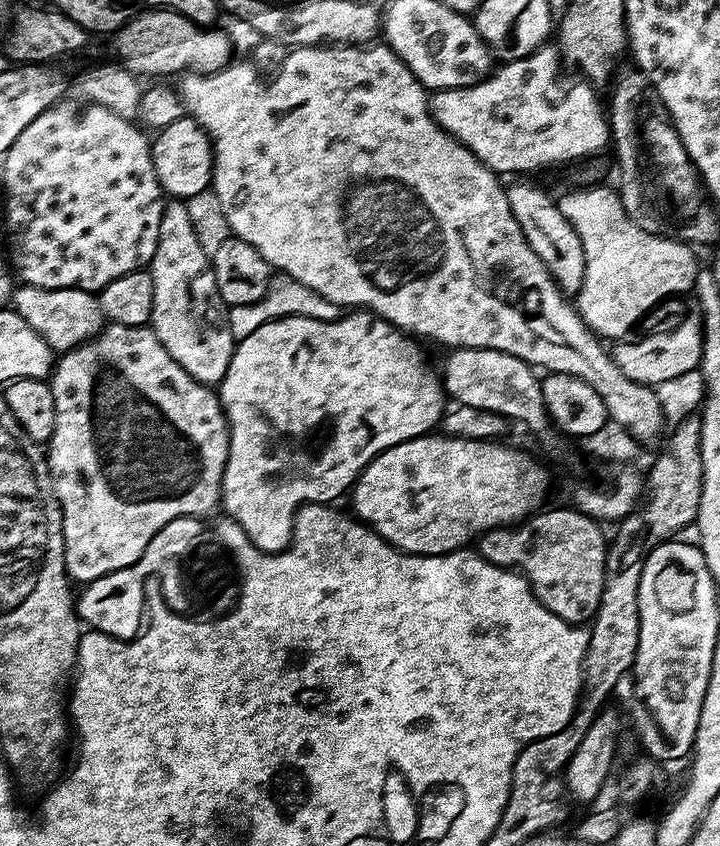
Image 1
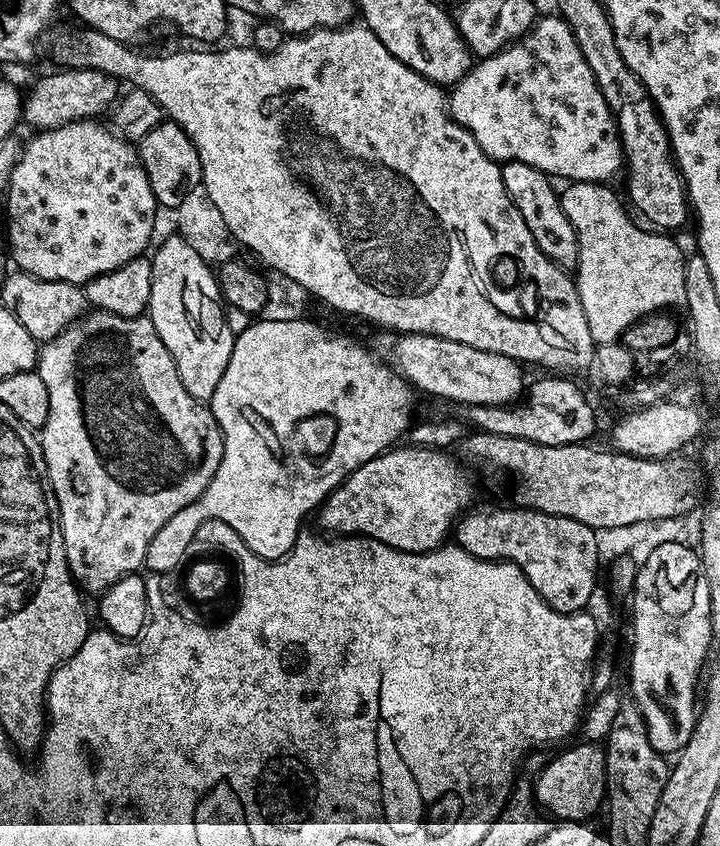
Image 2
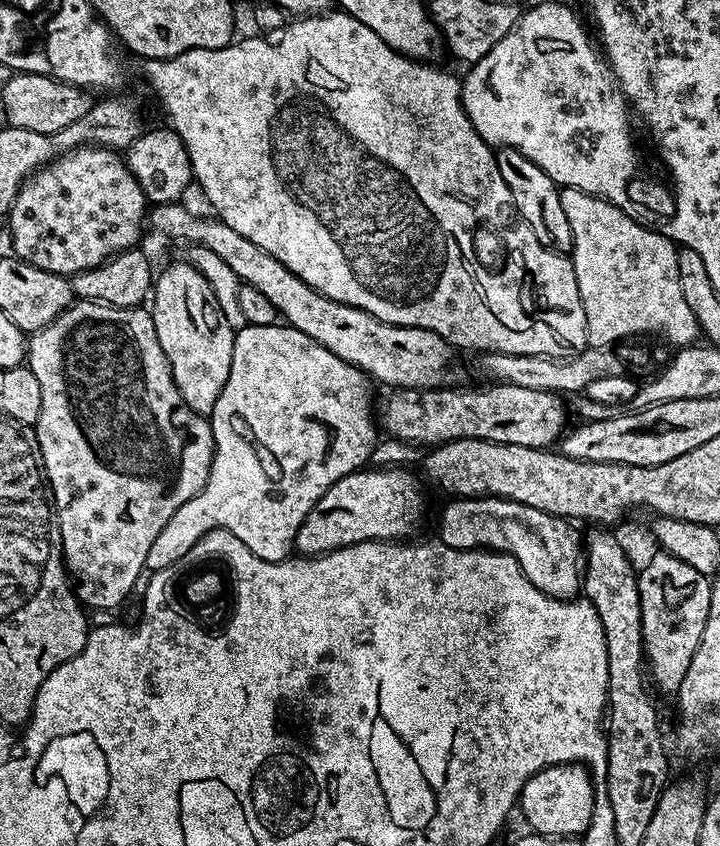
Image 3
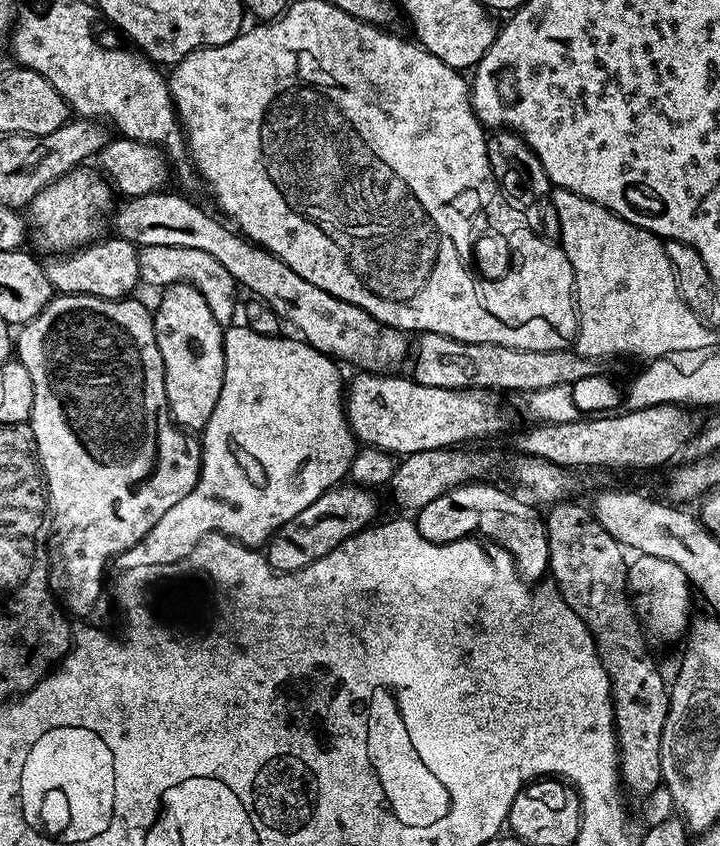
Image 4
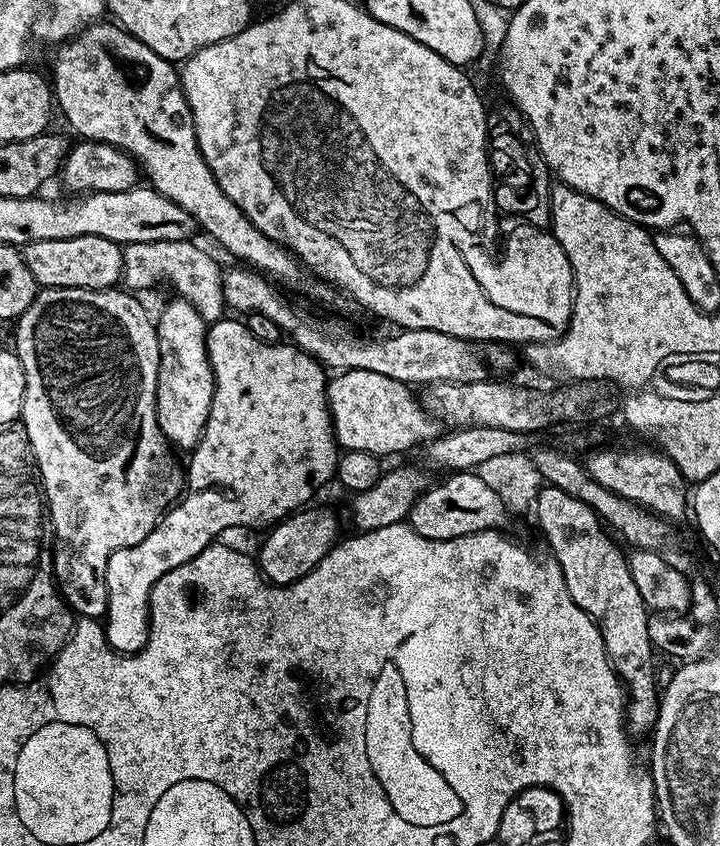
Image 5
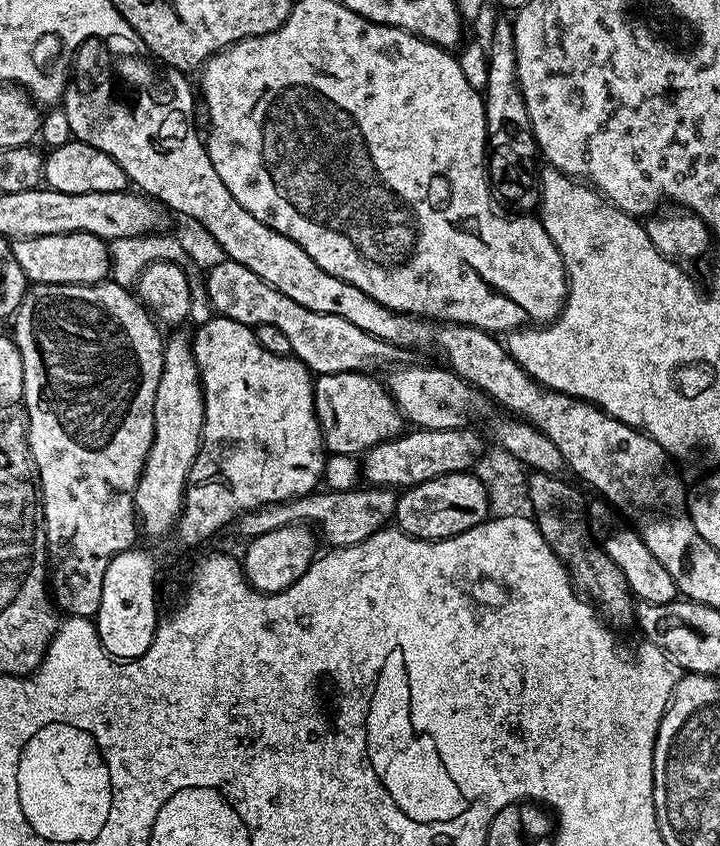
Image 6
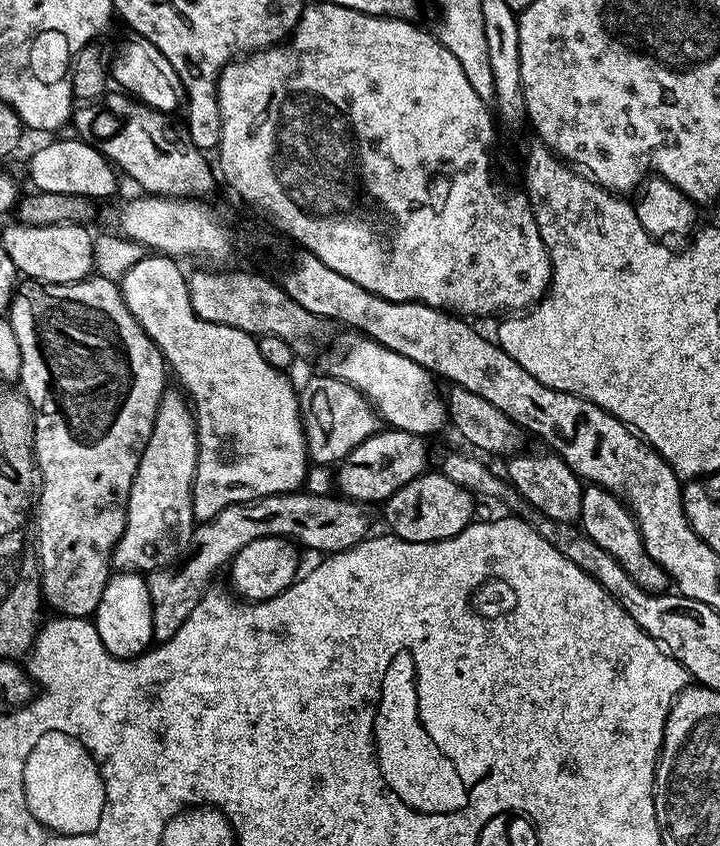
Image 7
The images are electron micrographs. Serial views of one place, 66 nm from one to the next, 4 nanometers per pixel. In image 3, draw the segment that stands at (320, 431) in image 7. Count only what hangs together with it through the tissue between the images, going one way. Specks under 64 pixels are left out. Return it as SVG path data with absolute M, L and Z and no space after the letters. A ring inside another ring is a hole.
M499 382L487 386L489 388L464 388L461 392L456 386L389 391L388 401L384 404L383 431L385 428L389 437L419 446L474 438L514 446L548 448L564 435L569 421L563 395L546 390L526 390L526 386Z

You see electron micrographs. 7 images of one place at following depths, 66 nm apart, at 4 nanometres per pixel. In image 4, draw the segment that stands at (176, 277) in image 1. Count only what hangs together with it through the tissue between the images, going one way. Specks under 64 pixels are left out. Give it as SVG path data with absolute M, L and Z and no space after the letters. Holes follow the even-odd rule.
M183 282L169 284L159 294L161 294L160 305L154 308L152 321L158 350L162 354L164 363L168 415L185 430L202 430L210 422L210 414L214 414L214 406L218 406L218 394L222 394L225 329L215 320L214 315L210 312L210 307L207 306L206 298L195 285Z

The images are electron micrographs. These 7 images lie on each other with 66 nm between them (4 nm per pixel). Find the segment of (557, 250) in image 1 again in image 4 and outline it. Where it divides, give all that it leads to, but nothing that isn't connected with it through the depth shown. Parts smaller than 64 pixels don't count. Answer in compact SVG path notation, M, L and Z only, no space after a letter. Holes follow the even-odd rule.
M496 130L488 136L488 157L505 200L519 208L524 220L544 240L555 241L560 235L558 210L554 210L552 190L554 185L548 181L542 162L534 154L534 150L519 134L511 130Z

